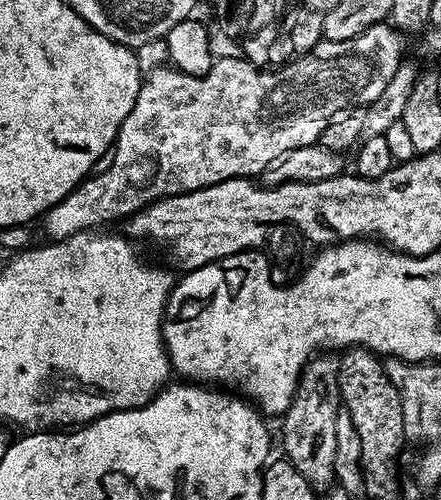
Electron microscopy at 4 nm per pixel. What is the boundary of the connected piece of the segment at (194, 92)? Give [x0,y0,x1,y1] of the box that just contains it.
[43,22,405,242]

